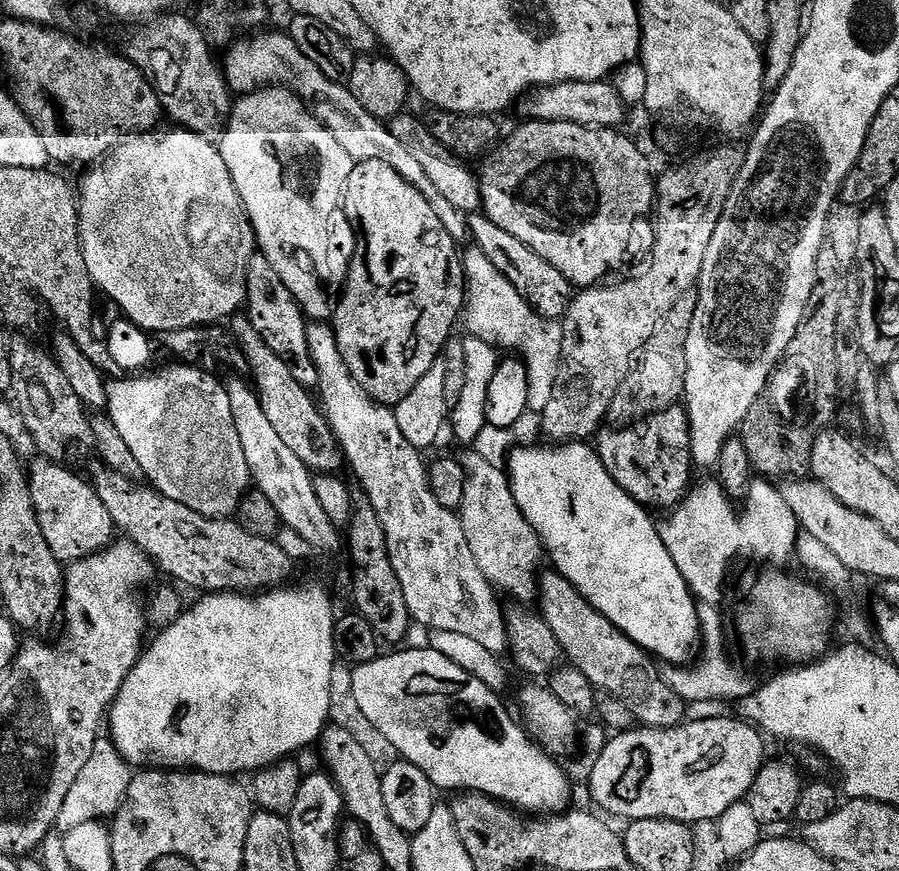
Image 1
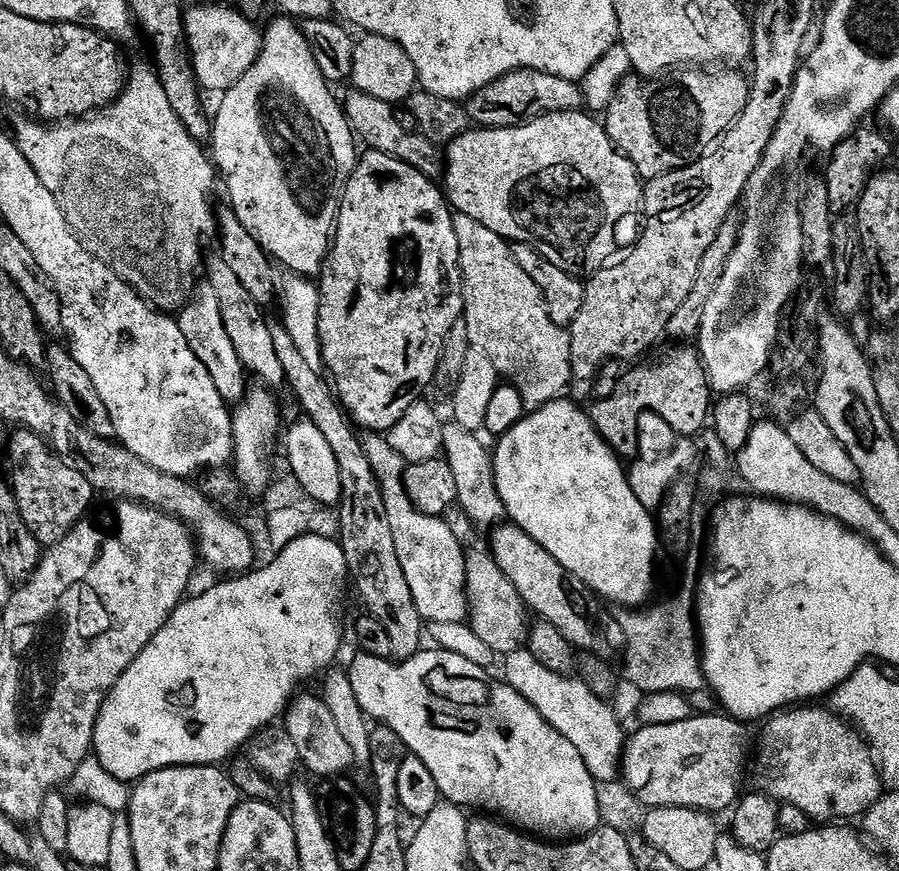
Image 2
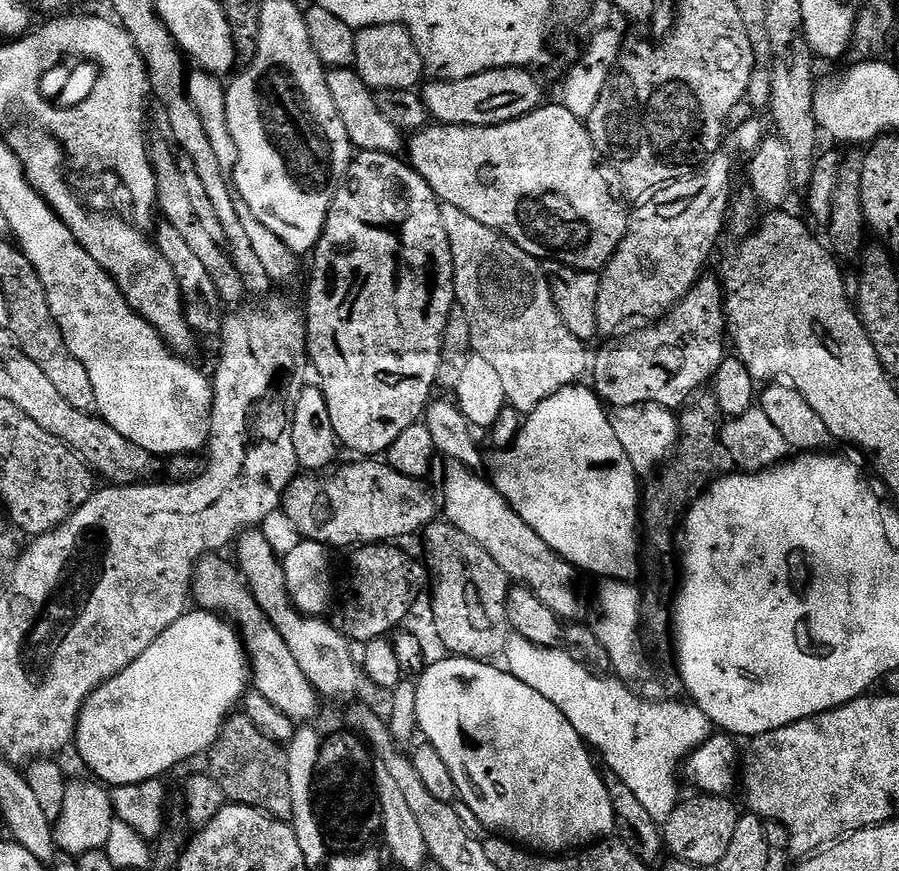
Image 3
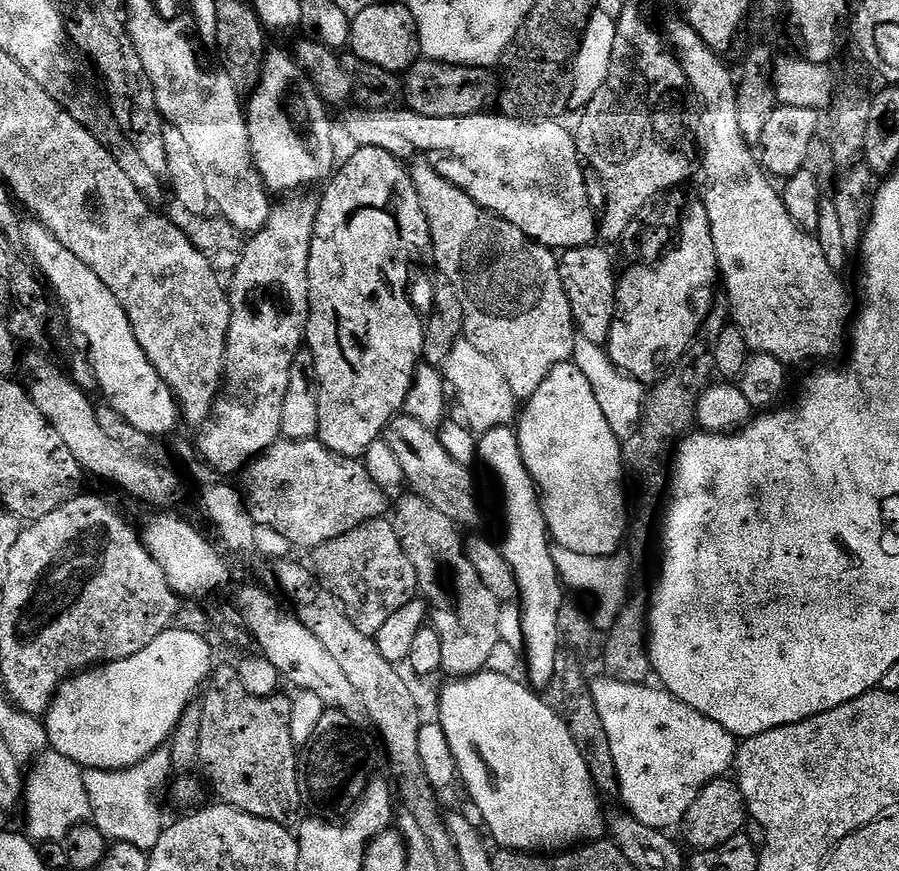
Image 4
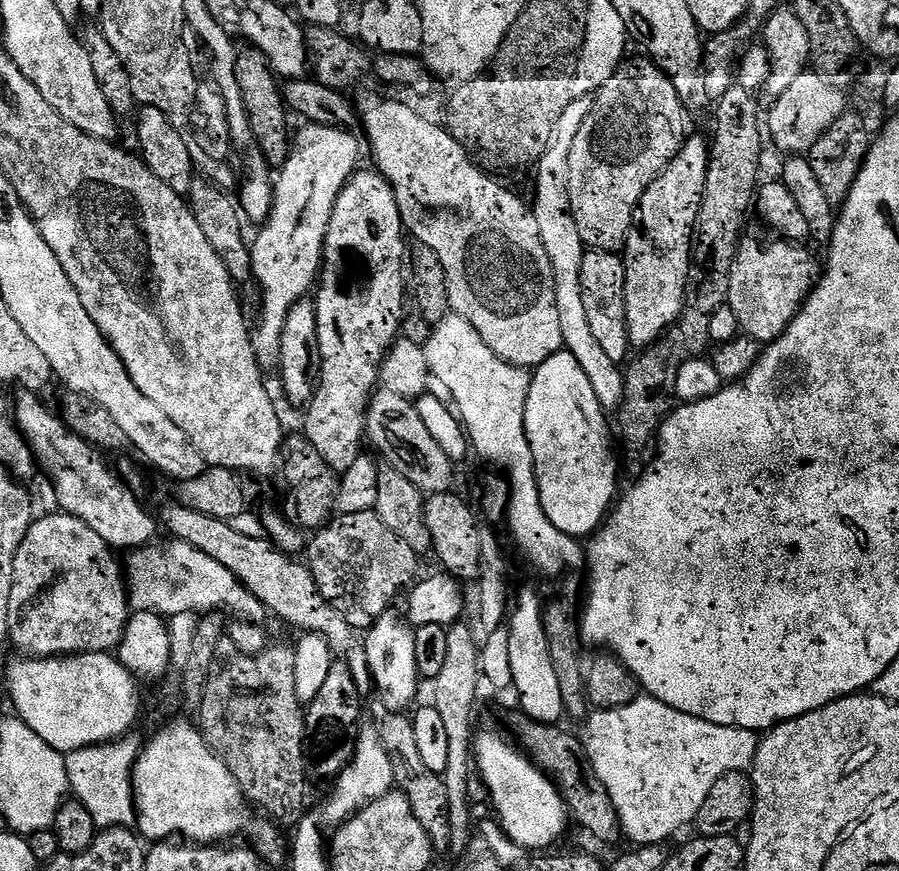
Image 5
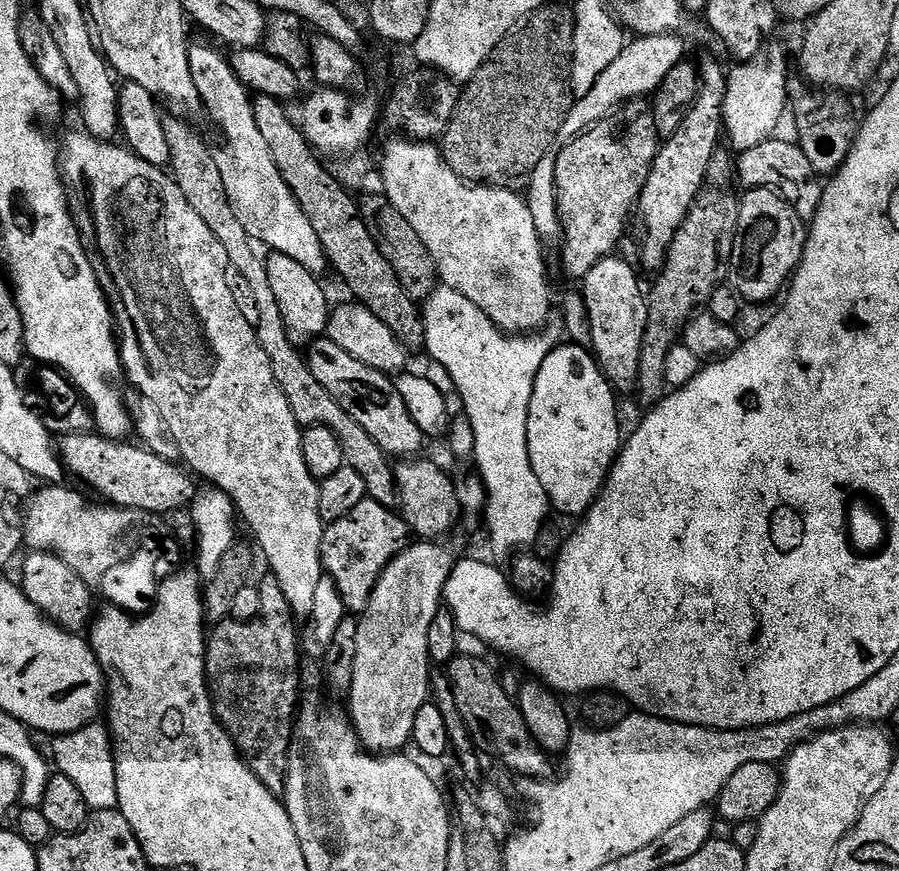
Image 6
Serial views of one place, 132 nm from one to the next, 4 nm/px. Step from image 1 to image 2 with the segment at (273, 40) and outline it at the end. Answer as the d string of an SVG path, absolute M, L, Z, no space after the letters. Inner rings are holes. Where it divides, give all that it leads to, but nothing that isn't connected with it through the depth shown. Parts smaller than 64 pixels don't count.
M200 4L197 8L188 8L184 13L184 38L190 53L192 68L196 71L196 83L200 85L205 93L217 92L223 94L232 89L254 66L254 62L260 56L262 47L262 32L258 27L255 28L253 21L245 16L243 12L235 7L219 8L216 4Z

